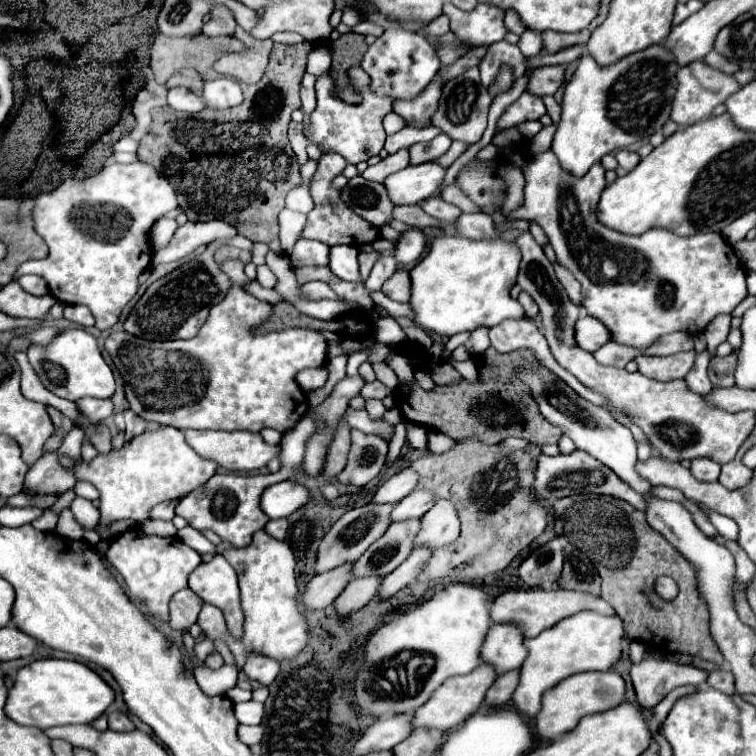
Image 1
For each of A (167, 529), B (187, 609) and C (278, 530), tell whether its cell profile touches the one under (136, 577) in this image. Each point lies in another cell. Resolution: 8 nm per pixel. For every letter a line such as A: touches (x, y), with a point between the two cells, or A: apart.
A: touches (154, 534)
B: touches (170, 601)
C: apart

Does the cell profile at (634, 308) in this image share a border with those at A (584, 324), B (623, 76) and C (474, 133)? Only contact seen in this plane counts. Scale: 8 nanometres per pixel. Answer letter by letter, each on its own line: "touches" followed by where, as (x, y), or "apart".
A: touches (602, 322)
B: touches (568, 170)
C: apart

